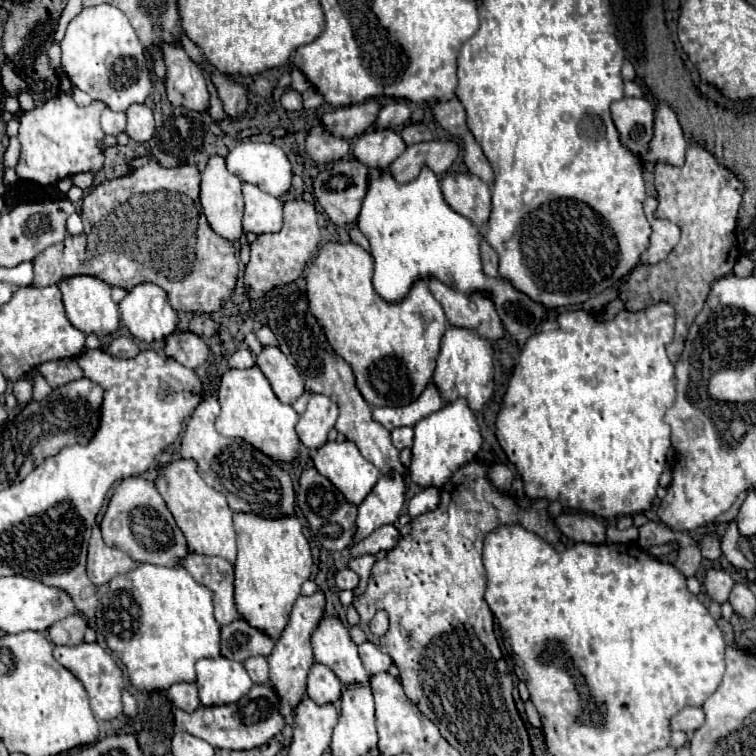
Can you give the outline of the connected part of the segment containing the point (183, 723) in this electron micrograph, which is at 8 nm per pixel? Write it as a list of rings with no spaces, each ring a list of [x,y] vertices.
[[[271,684],[253,686],[247,696],[227,706],[211,706],[211,708],[199,706],[191,714],[175,708],[173,714],[175,714],[177,730],[189,732],[209,742],[213,748],[225,748],[225,750],[251,750],[251,748],[263,746],[267,740],[277,736],[285,726],[285,720],[279,712],[279,696],[271,688]]]

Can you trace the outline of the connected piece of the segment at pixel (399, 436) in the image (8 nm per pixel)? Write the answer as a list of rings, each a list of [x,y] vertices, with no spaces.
[[[395,428],[391,432],[391,440],[393,440],[395,448],[399,448],[399,450],[411,448],[411,444],[413,444],[413,428]]]

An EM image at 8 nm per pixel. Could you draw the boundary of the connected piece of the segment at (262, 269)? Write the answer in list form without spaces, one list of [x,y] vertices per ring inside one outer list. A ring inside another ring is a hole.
[[[287,200],[283,204],[283,210],[285,210],[283,228],[277,234],[261,234],[251,242],[251,260],[247,262],[243,274],[245,296],[249,300],[259,300],[269,290],[295,282],[303,274],[309,258],[315,254],[321,242],[321,230],[317,226],[317,210],[313,204],[305,200]]]

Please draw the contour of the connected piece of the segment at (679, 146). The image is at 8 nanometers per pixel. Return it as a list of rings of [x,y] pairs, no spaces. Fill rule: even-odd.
[[[659,104],[655,114],[653,138],[647,146],[649,162],[667,162],[671,166],[681,166],[685,160],[689,142],[683,136],[683,130],[677,122],[675,112],[667,104]]]

